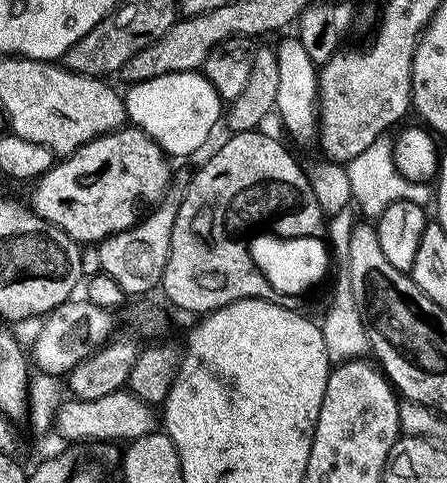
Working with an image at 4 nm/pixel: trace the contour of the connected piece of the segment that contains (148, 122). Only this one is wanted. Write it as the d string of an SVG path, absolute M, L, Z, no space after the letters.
M197 71L176 72L157 77L150 83L133 84L125 92L126 118L139 131L161 145L167 156L189 160L212 129L224 119L224 102L205 74Z

